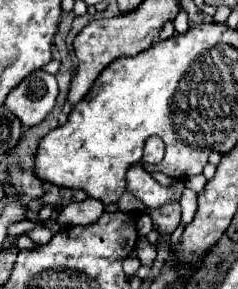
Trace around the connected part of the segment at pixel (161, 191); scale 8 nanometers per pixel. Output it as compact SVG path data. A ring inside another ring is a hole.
M141 164L131 166L127 172L127 190L143 200L147 208L161 208L163 204L177 202L183 194L183 188L183 182L175 182L171 186L157 184Z

